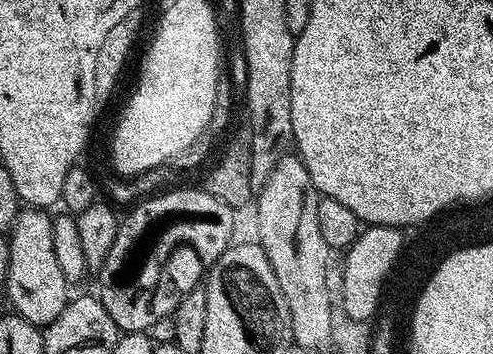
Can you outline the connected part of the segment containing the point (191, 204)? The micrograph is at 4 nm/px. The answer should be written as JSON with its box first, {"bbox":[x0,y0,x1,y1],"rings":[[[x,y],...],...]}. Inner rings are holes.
{"bbox":[97,189,236,332],"rings":[[[206,189],[199,191],[171,191],[164,190],[162,193],[152,194],[150,197],[144,198],[142,201],[136,202],[130,208],[131,211],[126,216],[122,216],[119,228],[117,229],[117,237],[113,241],[113,249],[109,249],[109,257],[105,257],[102,267],[98,268],[99,275],[99,291],[97,290],[97,298],[101,301],[101,305],[105,305],[105,313],[109,313],[109,317],[113,317],[113,321],[119,326],[120,332],[141,331],[150,332],[151,326],[154,325],[153,315],[147,315],[147,299],[149,293],[147,289],[139,287],[141,281],[133,281],[135,279],[135,269],[129,269],[129,285],[125,287],[115,287],[113,277],[115,277],[115,269],[117,269],[117,259],[123,257],[125,249],[129,247],[129,243],[133,243],[133,237],[139,235],[139,231],[155,217],[165,215],[169,211],[173,213],[205,213],[205,219],[210,221],[221,221],[221,229],[225,229],[223,233],[233,233],[236,230],[235,215],[236,212],[229,205],[225,205],[221,201],[217,201],[217,197],[213,197]]]}

